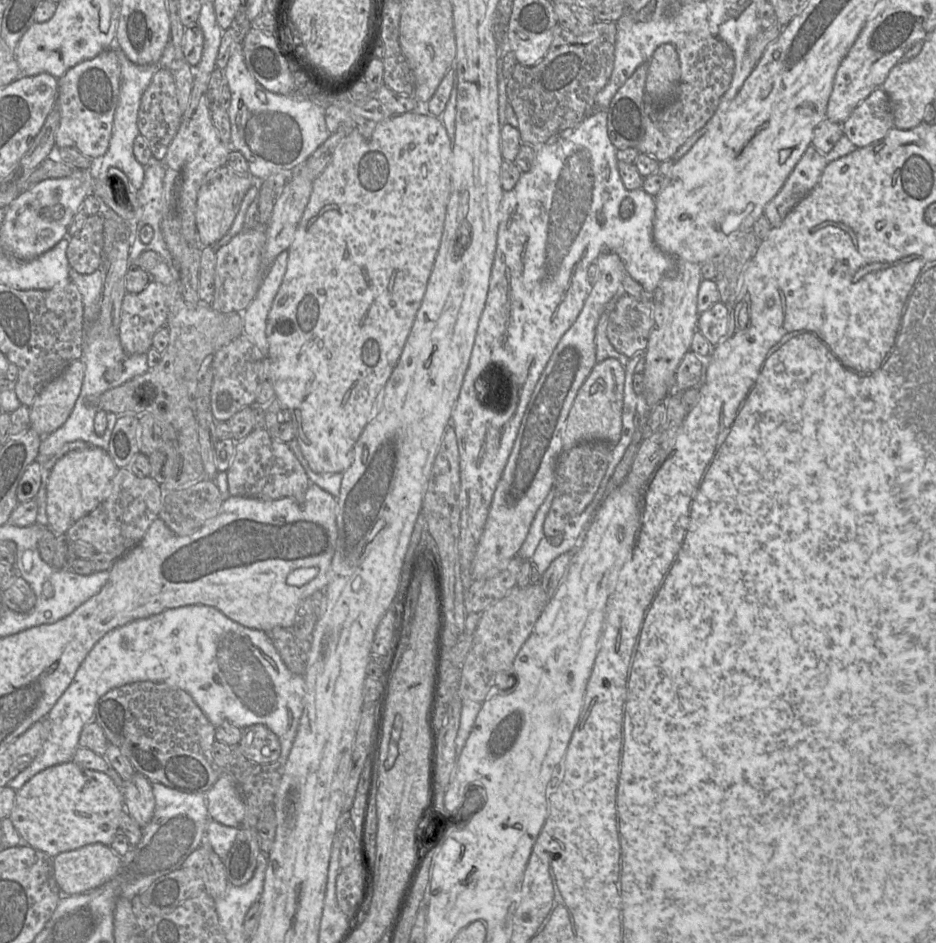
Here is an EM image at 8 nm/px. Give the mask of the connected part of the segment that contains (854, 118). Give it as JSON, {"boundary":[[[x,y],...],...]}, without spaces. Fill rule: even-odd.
{"boundary":[[[876,88],[841,125],[843,135],[857,148],[883,139],[894,127],[890,99],[883,88]]]}

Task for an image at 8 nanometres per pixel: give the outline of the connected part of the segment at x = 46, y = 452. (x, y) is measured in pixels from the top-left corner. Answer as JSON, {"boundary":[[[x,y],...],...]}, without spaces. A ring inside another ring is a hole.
{"boundary":[[[98,319],[93,324],[86,327],[84,323],[84,342],[80,360],[84,364],[84,377],[80,394],[66,422],[53,433],[42,437],[38,456],[35,460],[39,463],[47,461],[64,444],[76,440],[91,443],[92,445],[107,451],[110,436],[118,416],[115,413],[113,413],[112,416],[108,416],[109,422],[104,433],[102,435],[97,435],[94,431],[94,418],[99,409],[99,397],[105,391],[118,387],[132,378],[145,373],[149,369],[147,354],[126,354],[120,343],[119,335],[110,334],[105,331],[102,325],[99,324]],[[114,366],[123,366],[123,371],[117,379],[108,382],[105,379],[104,374],[108,369]]]}

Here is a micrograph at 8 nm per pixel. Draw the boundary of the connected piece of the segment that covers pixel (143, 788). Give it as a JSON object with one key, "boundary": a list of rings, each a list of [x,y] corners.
{"boundary":[[[136,772],[129,781],[124,782],[122,793],[125,810],[144,828],[151,821],[155,810],[155,797],[150,780]]]}

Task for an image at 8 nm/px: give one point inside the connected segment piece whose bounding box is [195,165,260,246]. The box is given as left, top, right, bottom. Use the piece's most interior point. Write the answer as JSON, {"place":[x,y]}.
{"place":[219,199]}

